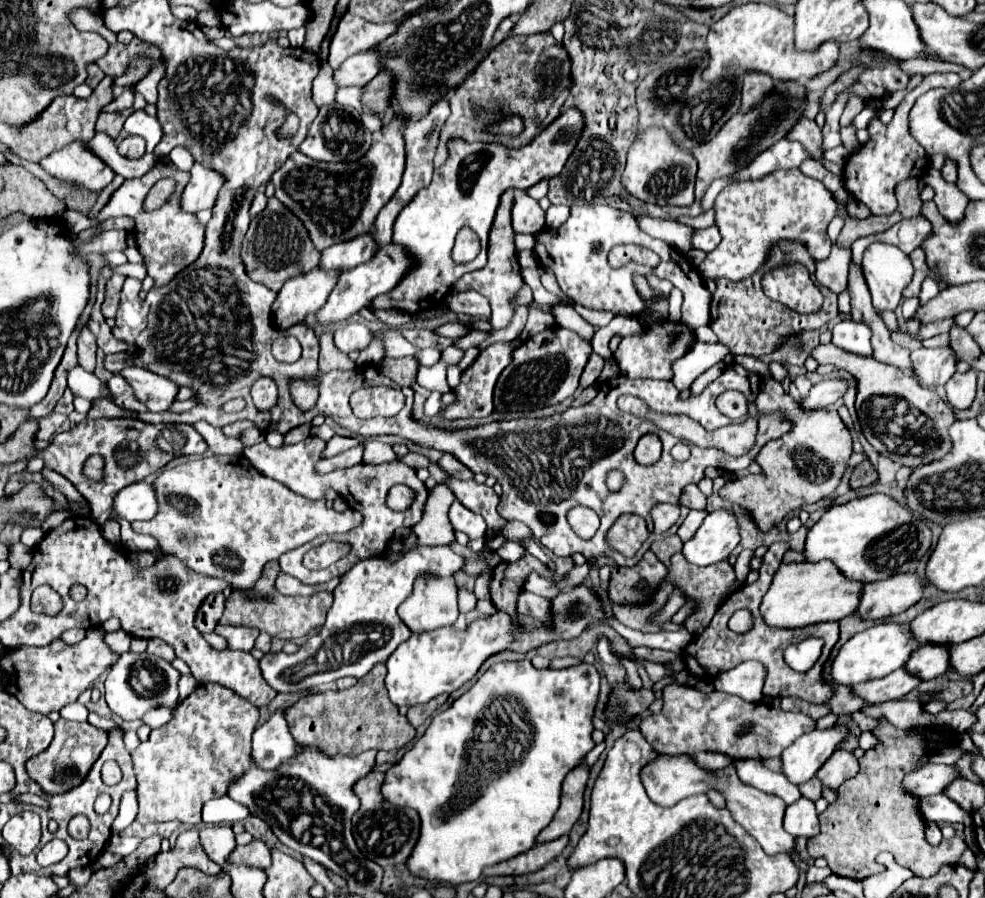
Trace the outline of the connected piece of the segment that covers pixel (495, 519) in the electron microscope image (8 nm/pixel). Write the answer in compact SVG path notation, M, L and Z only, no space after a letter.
M450 478L448 486L454 492L456 500L460 500L472 512L478 512L478 504L480 504L480 514L484 516L484 520L488 524L488 534L494 534L502 528L504 520L496 512L500 498L496 496L496 492L492 488L488 488L486 484L476 484L474 480L462 482L456 478Z

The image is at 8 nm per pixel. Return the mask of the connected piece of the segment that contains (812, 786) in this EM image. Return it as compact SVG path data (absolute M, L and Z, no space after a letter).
M814 776L814 780L808 780L806 784L800 784L798 786L800 788L800 792L802 792L802 796L806 796L806 798L810 798L812 802L816 802L820 796L822 796L822 782Z

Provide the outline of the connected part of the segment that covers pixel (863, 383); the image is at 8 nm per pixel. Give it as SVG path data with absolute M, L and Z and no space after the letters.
M820 344L811 353L820 364L834 364L838 370L850 372L858 382L856 410L866 440L892 462L902 466L924 466L950 452L952 442L948 438L948 426L956 420L952 408L940 400L940 396L922 386L912 376L898 372L868 356L846 352L834 344Z

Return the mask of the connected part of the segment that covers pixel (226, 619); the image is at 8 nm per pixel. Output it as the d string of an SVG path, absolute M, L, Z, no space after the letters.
M232 592L230 598L226 600L226 610L224 616L220 618L222 624L242 624L242 626L254 626L260 628L262 632L268 632L274 638L282 640L292 640L306 636L312 628L318 628L326 620L326 612L332 602L332 592L316 592L310 598L290 598L278 594L270 602L254 602L246 600L240 592Z

